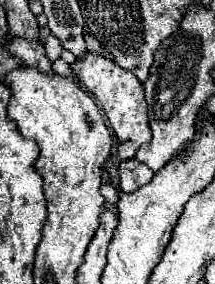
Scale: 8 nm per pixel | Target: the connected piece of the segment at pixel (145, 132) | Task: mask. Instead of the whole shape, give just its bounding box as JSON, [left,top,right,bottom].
[71,52,151,160]

